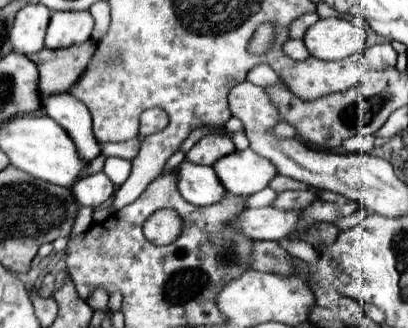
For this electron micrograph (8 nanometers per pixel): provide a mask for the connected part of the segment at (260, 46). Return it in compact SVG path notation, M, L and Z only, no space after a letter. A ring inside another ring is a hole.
M263 24L263 26L259 26L259 30L255 32L255 36L253 36L251 44L249 44L249 50L251 50L253 54L263 54L263 52L269 50L271 42L273 42L273 26L271 26L271 24Z

